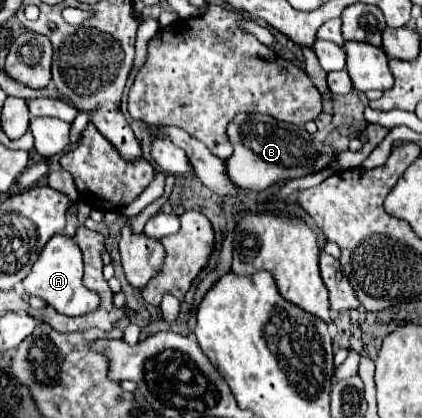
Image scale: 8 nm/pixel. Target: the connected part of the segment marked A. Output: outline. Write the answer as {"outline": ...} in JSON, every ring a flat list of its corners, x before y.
{"outline":[[55,234,45,244,43,252,39,254,37,262,33,264,31,274,23,280,23,288,27,290,27,294,43,298,47,304,57,308,57,312,61,312,65,316,83,316,83,314,97,310,101,304,101,298,97,292,85,288,81,278,83,278,83,260,81,260,81,250,79,250,77,242,69,236]]}

